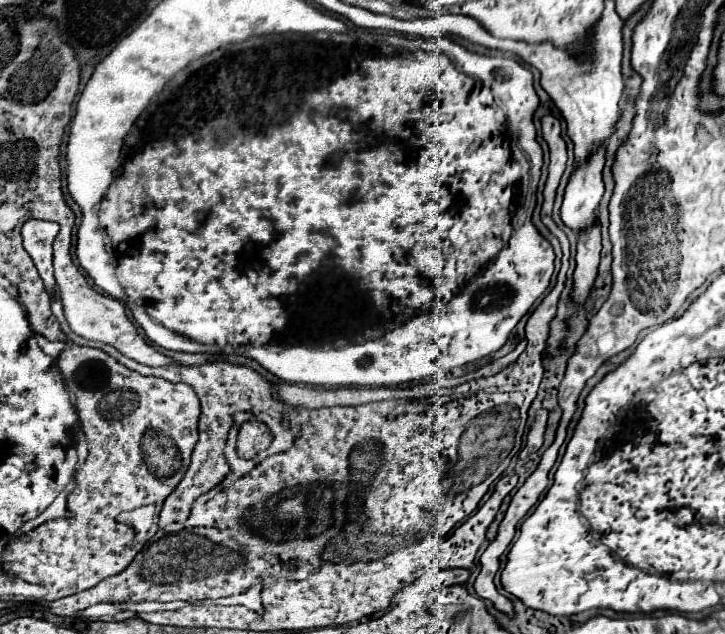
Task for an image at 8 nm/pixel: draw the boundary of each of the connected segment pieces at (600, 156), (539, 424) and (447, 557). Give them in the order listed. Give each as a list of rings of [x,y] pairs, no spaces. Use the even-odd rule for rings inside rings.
[[[600,145],[570,175],[562,203],[562,221],[574,231],[580,231],[596,221],[598,203],[604,195],[602,167],[604,167],[604,149]]]
[[[538,411],[534,415],[534,421],[530,425],[530,431],[528,431],[528,441],[524,445],[524,449],[518,453],[518,457],[526,457],[534,451],[538,451],[544,443],[544,429],[546,429],[546,419],[548,419],[548,411]]]
[[[502,475],[490,495],[490,499],[468,519],[464,521],[448,539],[438,545],[438,565],[444,567],[474,567],[476,551],[480,549],[488,525],[494,521],[502,499],[514,489],[518,475]]]

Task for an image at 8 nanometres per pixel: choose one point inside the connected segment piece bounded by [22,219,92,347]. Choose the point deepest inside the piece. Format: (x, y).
(38, 235)

